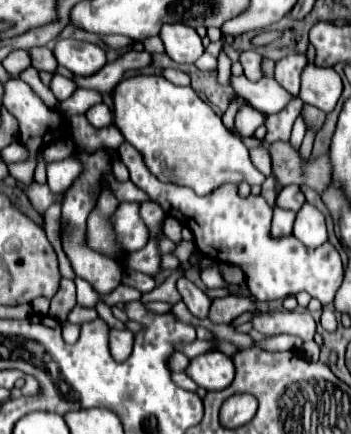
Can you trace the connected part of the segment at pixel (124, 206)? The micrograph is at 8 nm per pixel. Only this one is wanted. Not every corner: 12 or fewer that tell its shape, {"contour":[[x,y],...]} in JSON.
{"contour":[[121,203],[113,215],[127,253],[145,247],[149,229],[139,203]]}

